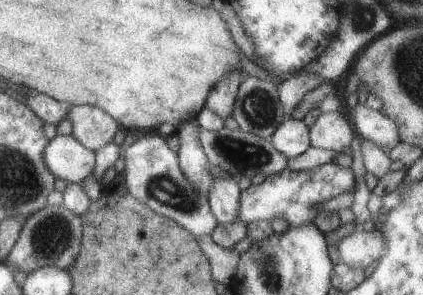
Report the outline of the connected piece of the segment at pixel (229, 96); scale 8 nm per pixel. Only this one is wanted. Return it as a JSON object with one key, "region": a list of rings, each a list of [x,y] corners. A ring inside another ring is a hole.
{"region":[[[235,69],[229,75],[225,75],[219,83],[215,83],[215,87],[207,95],[205,106],[213,113],[217,113],[223,121],[228,117],[233,117],[235,99],[237,99],[237,92],[243,78],[244,76]]]}

